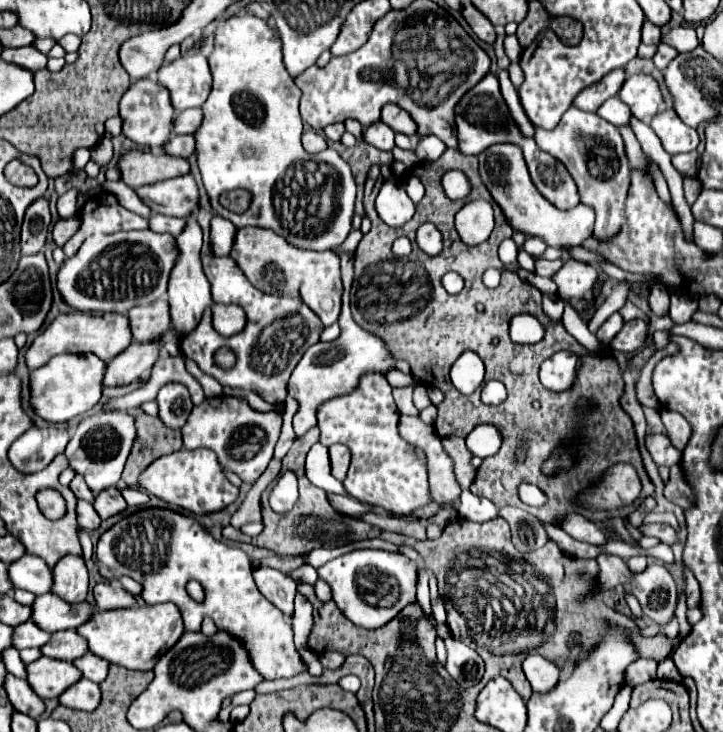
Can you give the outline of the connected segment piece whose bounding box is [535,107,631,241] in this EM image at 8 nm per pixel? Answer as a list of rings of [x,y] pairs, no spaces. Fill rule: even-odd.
[[[569,107],[561,123],[553,131],[537,129],[535,141],[539,149],[547,151],[549,155],[559,159],[567,167],[567,171],[571,173],[579,189],[581,203],[593,205],[597,213],[595,235],[603,241],[615,235],[625,219],[623,209],[625,209],[625,197],[627,197],[629,173],[631,173],[627,155],[623,149],[623,139],[617,127],[611,125],[609,121],[603,121],[601,117],[595,117],[595,113],[585,113],[575,107]]]

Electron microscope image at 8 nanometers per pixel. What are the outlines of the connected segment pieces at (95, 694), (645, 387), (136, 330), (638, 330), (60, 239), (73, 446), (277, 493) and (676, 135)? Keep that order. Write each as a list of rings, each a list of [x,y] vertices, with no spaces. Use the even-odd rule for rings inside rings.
[[[81,677],[75,685],[71,685],[71,689],[63,691],[63,695],[59,697],[59,703],[71,709],[93,711],[95,705],[99,705],[99,699],[101,699],[99,685]]]
[[[667,345],[667,347],[663,347],[663,349],[659,349],[659,351],[655,351],[653,355],[651,355],[651,359],[643,365],[643,369],[641,369],[641,375],[639,375],[639,379],[637,379],[637,383],[635,383],[635,393],[637,393],[637,401],[641,403],[641,405],[645,405],[645,407],[659,407],[659,401],[657,401],[657,397],[655,397],[655,393],[653,393],[653,387],[651,387],[651,373],[653,373],[653,367],[665,357],[665,355],[669,355],[669,353],[675,353],[677,351],[677,347],[675,345]]]
[[[159,299],[145,307],[135,307],[127,313],[133,339],[137,341],[149,341],[153,337],[159,337],[169,331],[169,305],[165,299]]]
[[[635,319],[623,325],[623,329],[615,335],[615,339],[611,341],[613,349],[619,349],[623,353],[631,353],[635,349],[639,349],[647,339],[647,327],[643,321]]]
[[[75,213],[73,217],[67,219],[59,219],[53,227],[53,239],[59,247],[63,247],[67,243],[67,239],[71,239],[71,235],[75,235],[75,229],[79,229],[79,213]]]
[[[95,411],[79,423],[65,449],[65,455],[69,459],[69,467],[85,477],[85,483],[93,493],[99,493],[101,489],[117,485],[117,481],[121,479],[121,471],[131,451],[133,439],[135,423],[131,415],[127,415],[125,411]]]
[[[285,471],[281,475],[281,479],[275,483],[275,487],[271,489],[269,495],[269,503],[271,509],[275,509],[277,513],[287,513],[295,501],[297,501],[297,477],[293,471]]]
[[[665,109],[665,111],[657,113],[651,121],[651,127],[657,133],[657,137],[661,139],[663,149],[669,155],[695,151],[699,145],[697,131],[687,127],[673,109]]]

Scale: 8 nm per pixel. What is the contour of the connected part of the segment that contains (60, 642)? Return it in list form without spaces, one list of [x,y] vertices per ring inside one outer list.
[[[57,631],[51,635],[49,645],[41,647],[41,653],[51,659],[73,661],[87,653],[87,641],[79,637],[75,631]]]

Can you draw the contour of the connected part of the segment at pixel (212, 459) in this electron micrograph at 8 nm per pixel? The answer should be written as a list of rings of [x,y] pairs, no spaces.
[[[179,449],[171,455],[163,455],[141,473],[139,485],[145,487],[149,493],[153,493],[173,505],[189,509],[191,513],[197,513],[197,515],[223,509],[225,505],[233,503],[239,493],[239,489],[227,481],[225,473],[223,473],[221,465],[217,463],[215,453],[211,453],[211,449],[195,449],[195,451]]]

